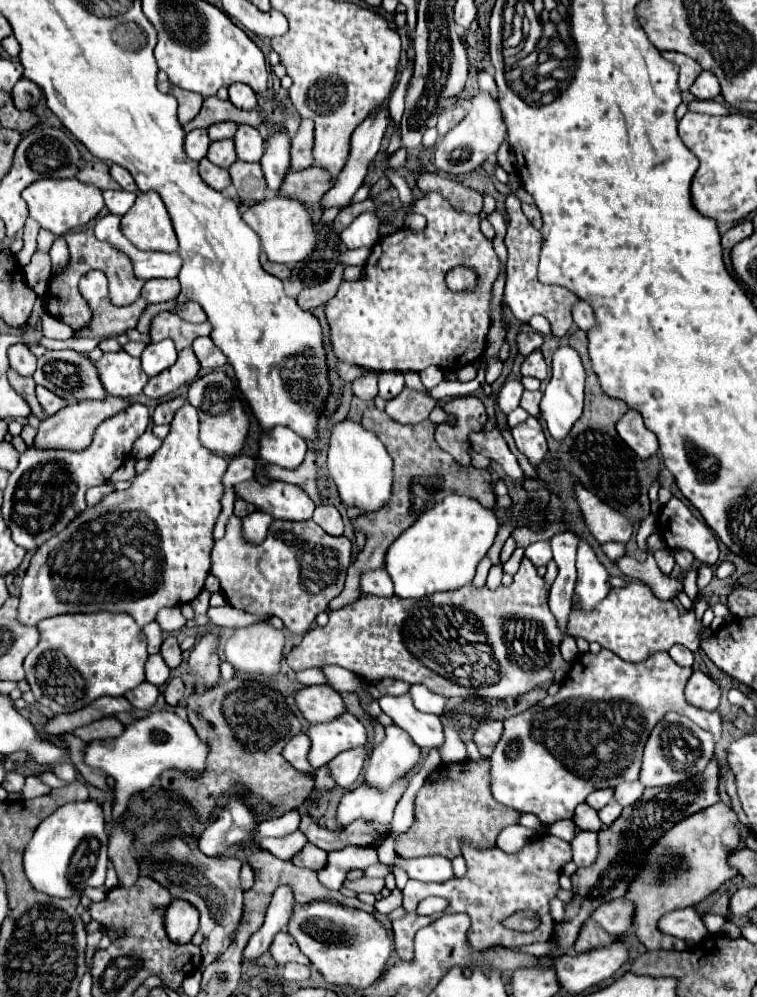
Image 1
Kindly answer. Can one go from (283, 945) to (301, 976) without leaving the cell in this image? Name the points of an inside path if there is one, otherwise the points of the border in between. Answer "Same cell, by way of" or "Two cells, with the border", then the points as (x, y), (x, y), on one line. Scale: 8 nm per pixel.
Two cells, with the border (279, 969), (286, 965), (286, 963), (291, 962), (307, 966), (310, 965)

